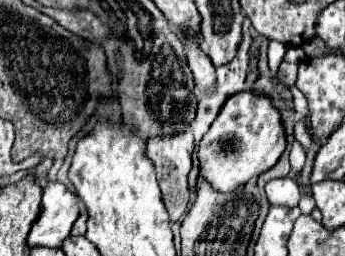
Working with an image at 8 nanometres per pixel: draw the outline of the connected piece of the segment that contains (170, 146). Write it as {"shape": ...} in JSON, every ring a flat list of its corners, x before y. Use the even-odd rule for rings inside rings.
{"shape":[[186,131,184,135,176,135,172,139,150,139,146,147,146,157,156,167,156,177,162,191,162,201,170,213,172,221,178,221,190,203,190,189,188,189,188,173,192,169,192,151,194,151,194,137,192,131]]}

